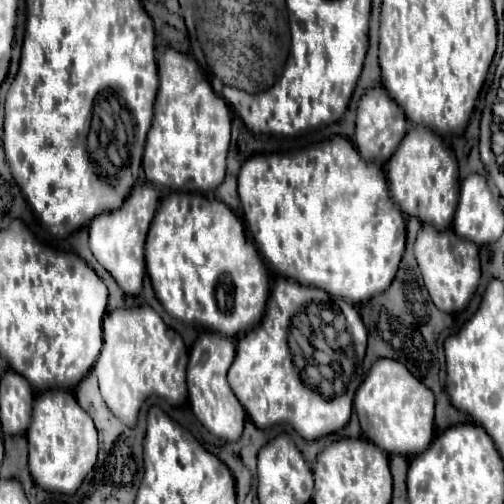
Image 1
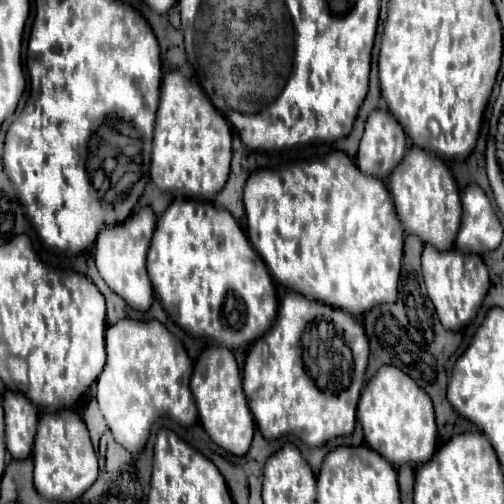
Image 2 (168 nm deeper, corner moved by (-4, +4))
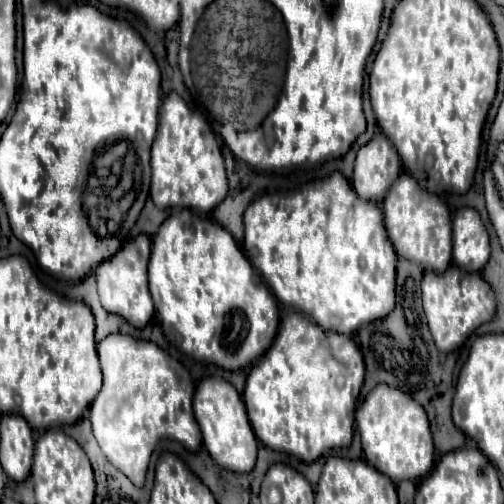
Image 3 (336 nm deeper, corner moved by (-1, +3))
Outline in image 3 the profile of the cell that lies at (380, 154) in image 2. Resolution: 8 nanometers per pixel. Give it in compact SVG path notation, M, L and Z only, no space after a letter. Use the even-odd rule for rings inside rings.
M376 131L356 155L352 187L362 199L380 203L400 173L402 163L398 151L382 131Z

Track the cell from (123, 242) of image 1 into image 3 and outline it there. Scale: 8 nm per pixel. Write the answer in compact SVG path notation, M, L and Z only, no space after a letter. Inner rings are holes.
M140 233L138 237L134 237L132 241L122 245L122 249L118 249L118 253L114 257L110 257L110 261L102 261L102 265L98 265L98 269L94 271L98 295L100 295L104 309L124 317L130 325L134 325L138 329L142 329L154 313L152 297L150 297L150 291L148 291L150 243L152 243L150 237L146 233Z

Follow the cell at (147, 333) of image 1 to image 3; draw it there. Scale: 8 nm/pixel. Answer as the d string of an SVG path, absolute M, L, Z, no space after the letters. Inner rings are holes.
M108 335L98 343L98 355L104 385L90 407L94 437L108 461L126 473L134 485L142 487L150 455L162 437L178 439L192 451L202 443L192 411L194 381L186 367L168 357L156 343L134 339L132 335Z

